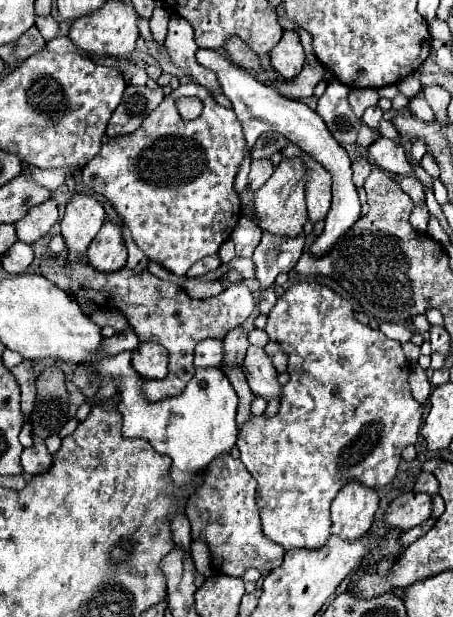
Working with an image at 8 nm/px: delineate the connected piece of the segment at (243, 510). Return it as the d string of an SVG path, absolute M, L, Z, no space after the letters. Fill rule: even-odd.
M222 454L214 462L210 462L210 466L204 472L202 486L188 498L186 516L192 524L192 536L206 538L210 546L210 554L212 554L212 566L220 570L222 574L242 576L248 568L256 568L262 574L266 574L282 564L286 550L280 544L268 540L260 528L260 516L258 516L258 506L256 506L256 480L246 470L246 466L240 460L232 458L230 454Z

